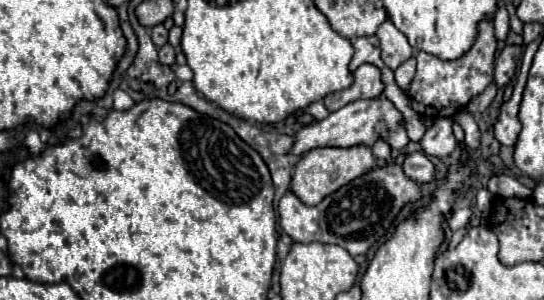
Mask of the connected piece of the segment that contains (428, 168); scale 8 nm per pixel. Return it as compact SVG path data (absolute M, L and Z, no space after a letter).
M422 152L419 154L413 154L412 164L405 162L403 168L405 168L405 174L415 180L415 182L431 182L435 178L435 164L431 162Z

